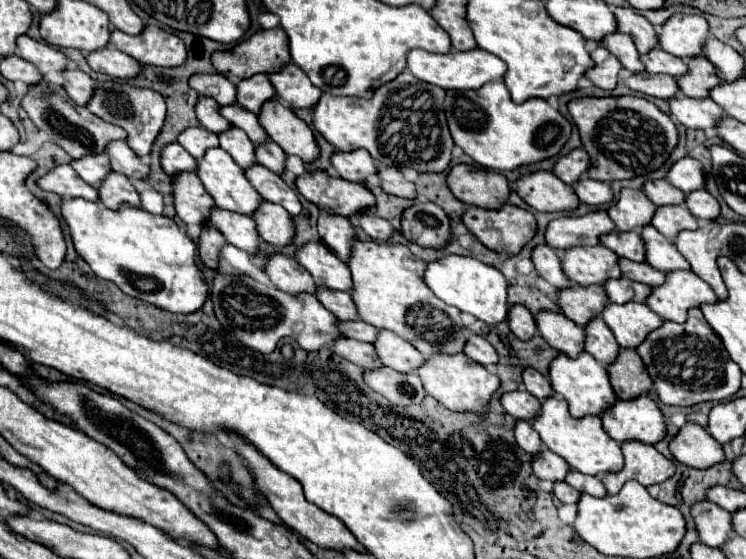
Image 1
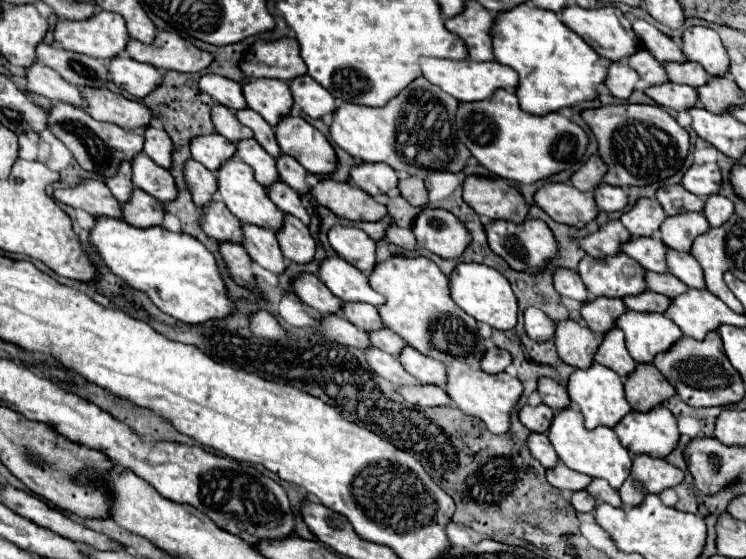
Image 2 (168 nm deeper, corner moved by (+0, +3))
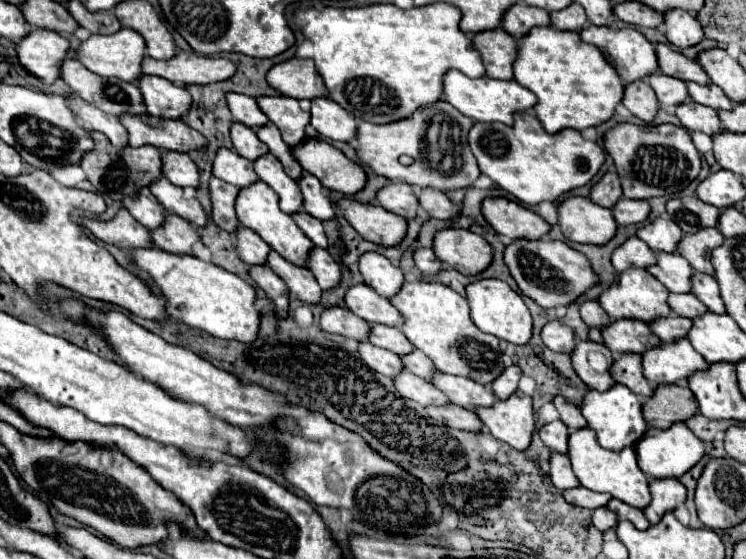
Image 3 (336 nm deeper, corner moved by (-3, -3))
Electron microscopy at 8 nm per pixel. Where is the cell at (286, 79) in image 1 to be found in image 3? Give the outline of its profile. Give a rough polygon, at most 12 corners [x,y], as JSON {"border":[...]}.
{"border":[[331,98],[311,102],[311,124],[325,138],[353,142],[357,122]]}

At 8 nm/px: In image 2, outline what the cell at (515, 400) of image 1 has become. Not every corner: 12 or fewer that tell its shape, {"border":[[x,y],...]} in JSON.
{"border":[[522,406],[518,418],[532,432],[548,432],[554,410]]}

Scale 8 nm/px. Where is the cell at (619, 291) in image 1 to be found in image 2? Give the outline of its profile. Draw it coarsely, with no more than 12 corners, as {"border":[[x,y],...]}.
{"border":[[646,290],[624,296],[628,310],[664,312],[670,298]]}

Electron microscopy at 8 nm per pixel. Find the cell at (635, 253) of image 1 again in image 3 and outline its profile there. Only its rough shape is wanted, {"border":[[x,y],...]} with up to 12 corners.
{"border":[[677,252],[647,270],[669,292],[691,292],[695,270]]}

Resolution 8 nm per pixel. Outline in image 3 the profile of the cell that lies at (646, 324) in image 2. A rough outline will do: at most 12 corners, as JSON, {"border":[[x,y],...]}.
{"border":[[687,338],[663,342],[643,354],[653,388],[683,384],[707,370]]}

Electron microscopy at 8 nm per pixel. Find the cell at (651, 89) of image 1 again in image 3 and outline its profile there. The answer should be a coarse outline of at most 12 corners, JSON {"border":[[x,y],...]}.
{"border":[[693,100],[677,106],[689,132],[723,132],[719,116]]}

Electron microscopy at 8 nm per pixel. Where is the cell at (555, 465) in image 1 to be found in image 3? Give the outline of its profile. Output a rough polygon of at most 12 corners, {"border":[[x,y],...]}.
{"border":[[583,486],[565,490],[569,504],[595,510],[607,506],[609,494]]}

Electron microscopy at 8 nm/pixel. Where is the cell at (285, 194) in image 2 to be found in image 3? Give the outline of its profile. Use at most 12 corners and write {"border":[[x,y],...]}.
{"border":[[307,212],[293,220],[315,246],[327,248],[327,236],[317,218]]}

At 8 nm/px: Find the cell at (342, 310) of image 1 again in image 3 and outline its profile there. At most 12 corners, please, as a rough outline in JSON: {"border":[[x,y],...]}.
{"border":[[371,326],[369,342],[399,356],[415,346],[399,328]]}

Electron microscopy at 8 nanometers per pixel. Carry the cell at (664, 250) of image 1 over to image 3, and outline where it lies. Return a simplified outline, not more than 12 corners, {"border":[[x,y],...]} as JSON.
{"border":[[695,272],[693,294],[715,314],[725,314],[713,276]]}

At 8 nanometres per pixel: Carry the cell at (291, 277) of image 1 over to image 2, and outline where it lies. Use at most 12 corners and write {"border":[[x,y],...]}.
{"border":[[302,272],[292,278],[292,292],[320,314],[340,310],[318,276]]}

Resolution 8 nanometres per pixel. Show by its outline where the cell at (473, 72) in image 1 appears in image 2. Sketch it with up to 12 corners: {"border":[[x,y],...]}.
{"border":[[420,58],[422,76],[460,102],[516,88],[492,60]]}

